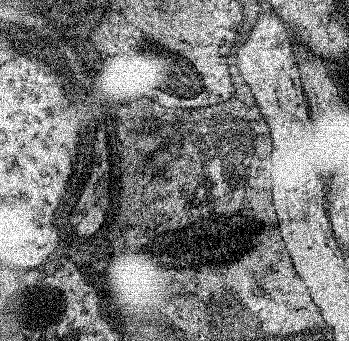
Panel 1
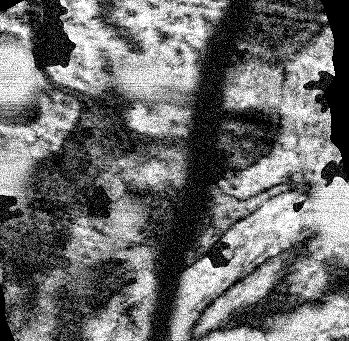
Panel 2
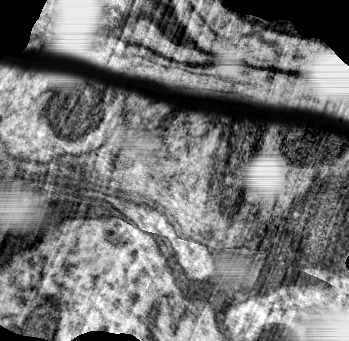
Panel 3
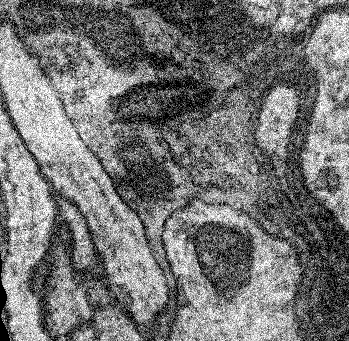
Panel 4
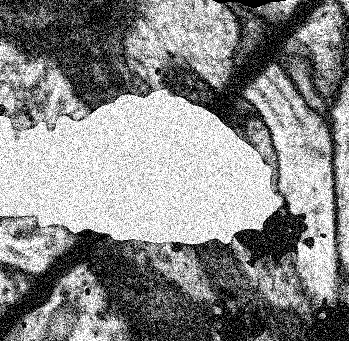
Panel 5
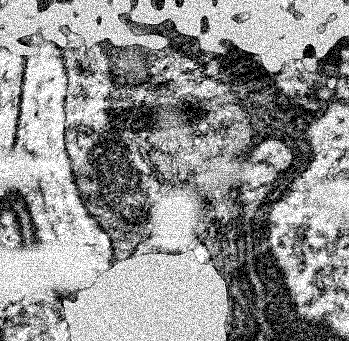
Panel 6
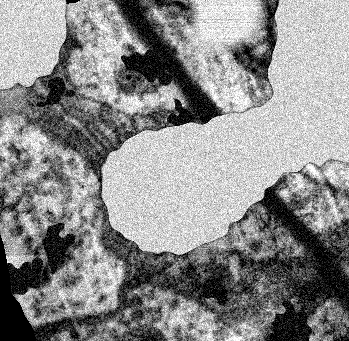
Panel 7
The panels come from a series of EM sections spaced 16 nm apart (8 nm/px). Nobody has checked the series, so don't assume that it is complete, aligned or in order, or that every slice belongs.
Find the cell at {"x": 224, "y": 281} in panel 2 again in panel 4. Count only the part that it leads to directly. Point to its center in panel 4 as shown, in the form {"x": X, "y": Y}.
{"x": 138, "y": 284}

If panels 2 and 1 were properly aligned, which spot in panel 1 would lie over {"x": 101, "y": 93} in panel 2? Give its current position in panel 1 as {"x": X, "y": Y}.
{"x": 59, "y": 239}

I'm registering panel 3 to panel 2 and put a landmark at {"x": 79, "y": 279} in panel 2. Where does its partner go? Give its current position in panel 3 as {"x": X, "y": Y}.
{"x": 315, "y": 162}

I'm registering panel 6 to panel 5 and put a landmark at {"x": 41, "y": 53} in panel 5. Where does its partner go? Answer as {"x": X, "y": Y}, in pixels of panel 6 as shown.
{"x": 311, "y": 319}

